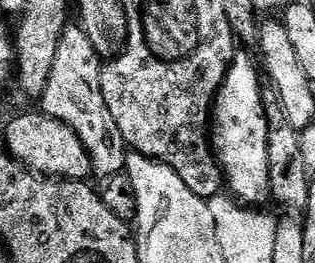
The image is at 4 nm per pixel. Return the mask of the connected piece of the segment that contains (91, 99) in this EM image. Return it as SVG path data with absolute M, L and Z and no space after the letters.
M79 23L68 24L61 35L61 43L57 43L57 59L53 59L53 71L41 98L41 109L79 136L91 160L92 174L106 179L124 172L129 150L121 131L117 131L117 119L113 119L105 104L105 95L101 91L102 74L101 56L86 31Z

